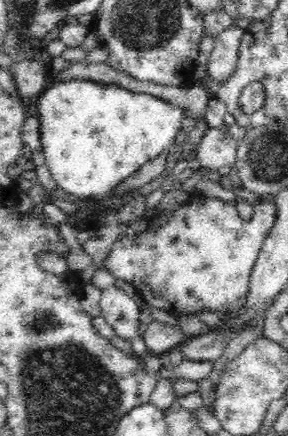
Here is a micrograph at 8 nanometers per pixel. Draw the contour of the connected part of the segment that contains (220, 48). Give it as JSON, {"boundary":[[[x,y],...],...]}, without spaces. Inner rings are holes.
{"boundary":[[[237,26],[226,28],[214,36],[215,46],[209,54],[206,71],[215,81],[226,81],[238,63],[238,50],[243,29]]]}

